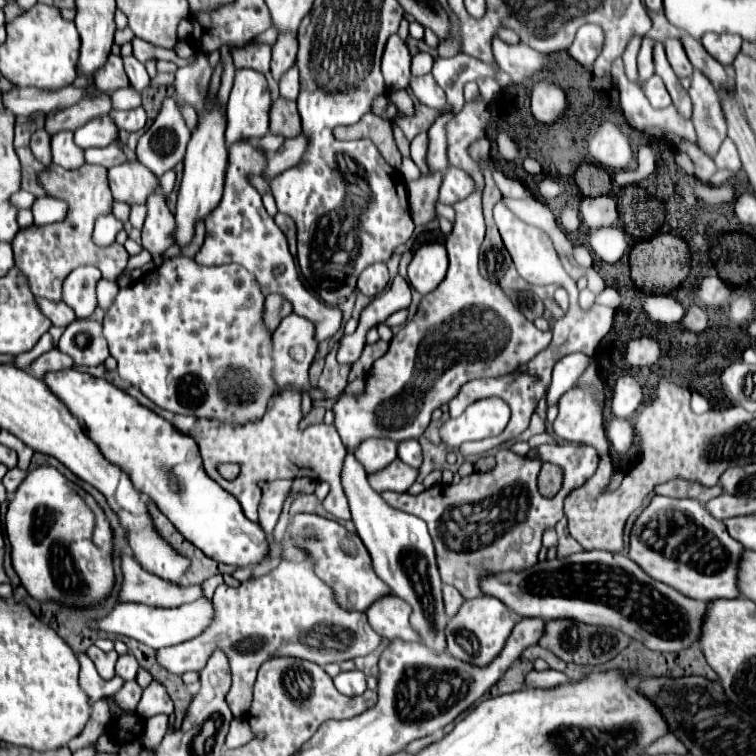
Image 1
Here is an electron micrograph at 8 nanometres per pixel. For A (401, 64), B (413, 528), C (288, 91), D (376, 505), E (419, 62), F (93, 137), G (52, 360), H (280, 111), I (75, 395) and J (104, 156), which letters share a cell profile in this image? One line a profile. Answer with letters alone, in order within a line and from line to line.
A
B D
C
E
F
G
H
I
J

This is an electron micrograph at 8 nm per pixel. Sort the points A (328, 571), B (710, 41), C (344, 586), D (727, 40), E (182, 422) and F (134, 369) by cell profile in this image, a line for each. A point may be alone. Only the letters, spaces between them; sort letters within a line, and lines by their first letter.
A C
B D
E
F

